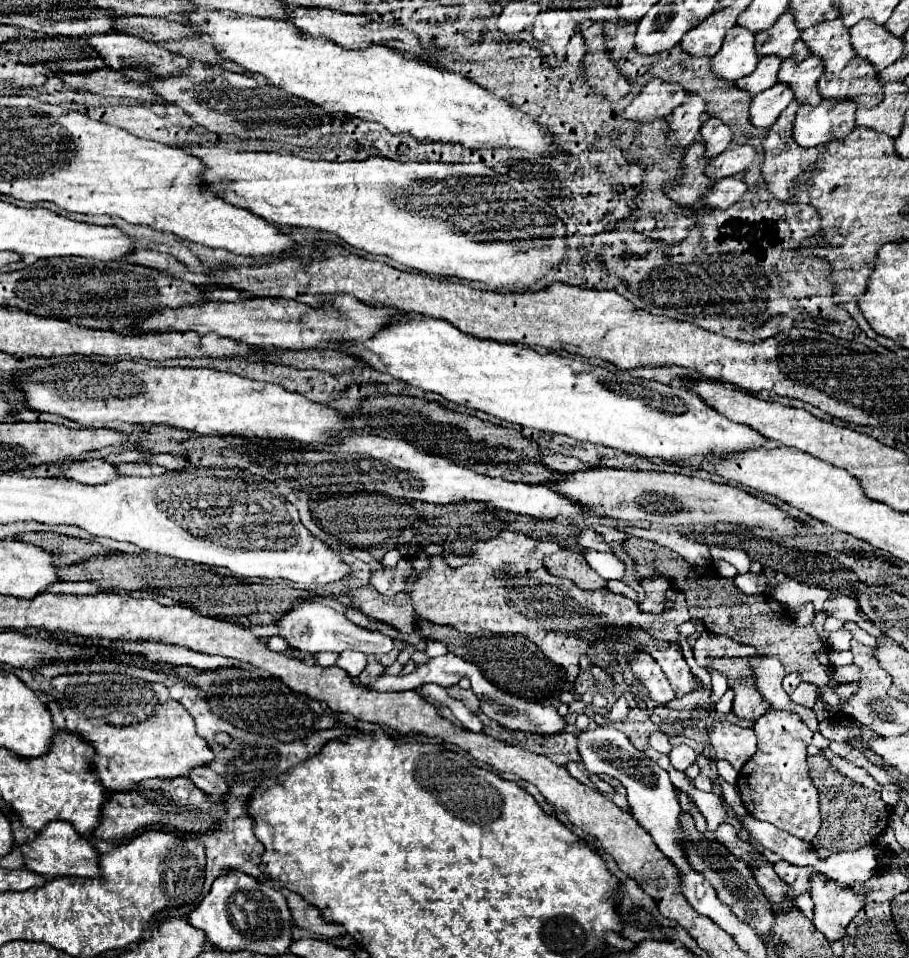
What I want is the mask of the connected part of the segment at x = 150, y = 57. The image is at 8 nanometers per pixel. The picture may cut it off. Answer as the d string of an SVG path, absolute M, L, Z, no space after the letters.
M103 33L103 35L89 35L87 43L107 61L107 67L113 71L119 71L123 75L127 75L133 81L145 81L147 77L155 77L155 75L169 75L173 71L181 71L185 67L191 65L191 61L187 61L181 55L171 55L169 51L165 51L163 47L159 47L157 43L147 43L135 35L123 35L123 33Z

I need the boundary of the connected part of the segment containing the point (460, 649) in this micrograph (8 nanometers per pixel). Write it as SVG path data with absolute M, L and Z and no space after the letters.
M417 619L417 629L423 639L431 641L441 641L447 645L447 649L453 655L459 655L465 661L475 663L483 675L503 689L505 693L517 695L527 701L537 701L537 703L549 703L553 699L553 693L557 691L573 691L573 685L563 681L561 671L557 665L551 665L539 649L527 637L519 635L491 635L491 633L479 633L479 635L463 635L451 627L445 625L431 625L431 623L421 623Z

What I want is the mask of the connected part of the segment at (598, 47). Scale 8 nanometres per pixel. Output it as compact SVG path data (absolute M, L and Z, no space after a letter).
M595 23L591 27L587 27L581 35L585 39L585 45L587 45L587 53L607 53L605 51L605 39L601 35L601 29L603 25L601 23Z

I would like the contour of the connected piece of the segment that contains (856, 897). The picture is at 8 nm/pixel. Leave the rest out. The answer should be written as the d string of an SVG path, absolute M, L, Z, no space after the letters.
M811 875L811 899L815 903L813 925L827 941L843 939L847 925L865 905L867 891L869 889L857 893L853 887L841 887L825 875Z

